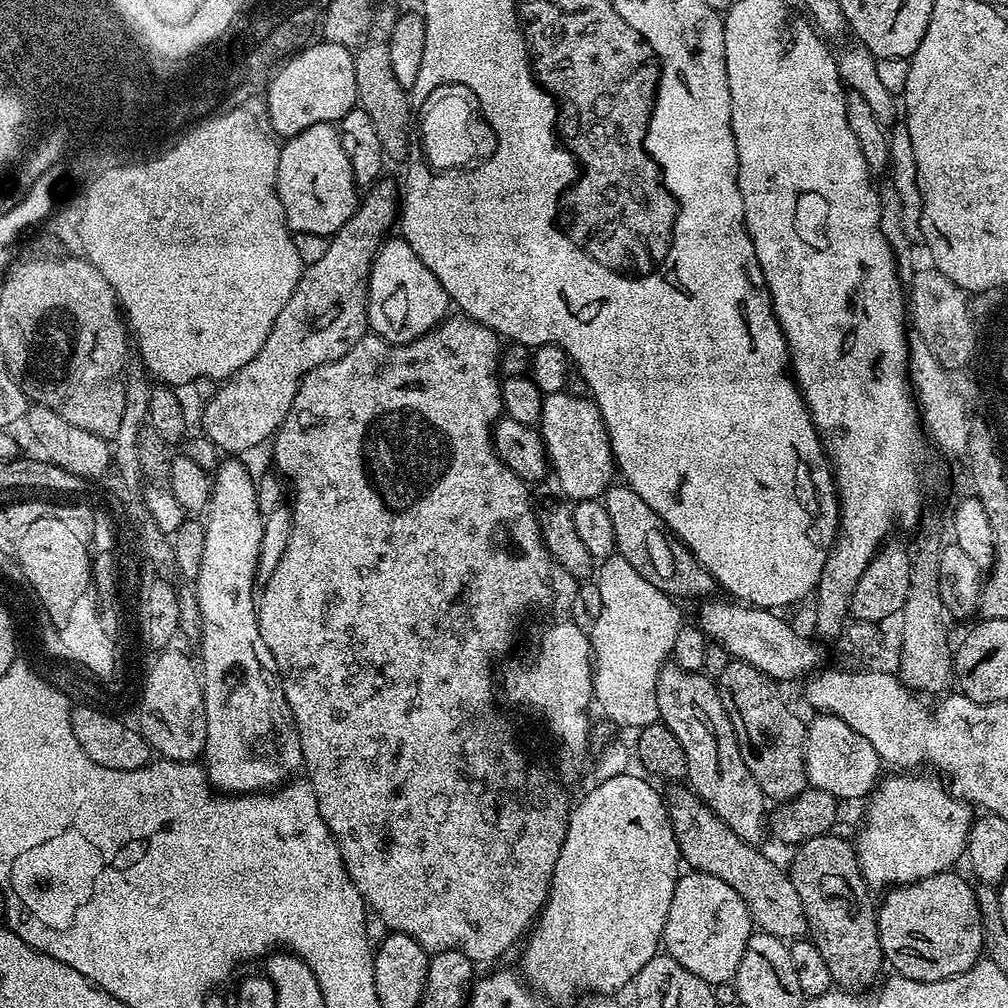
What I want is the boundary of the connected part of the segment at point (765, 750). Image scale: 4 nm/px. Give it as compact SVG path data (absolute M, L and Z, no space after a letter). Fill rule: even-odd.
M732 660L721 670L718 675L718 687L722 706L726 706L726 714L736 731L736 739L740 741L740 753L750 770L754 774L754 782L764 791L769 801L787 802L795 800L798 794L802 794L809 787L807 772L804 769L805 746L805 721L800 721L794 713L788 709L786 701L780 697L777 681L771 680L762 670L750 666L741 660Z

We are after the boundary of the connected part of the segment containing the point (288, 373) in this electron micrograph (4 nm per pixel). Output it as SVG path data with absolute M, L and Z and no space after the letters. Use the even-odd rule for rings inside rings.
M388 178L381 179L379 182L371 185L367 189L368 192L363 193L362 199L359 201L358 207L352 214L352 219L348 220L337 232L332 233L328 245L326 246L326 255L318 262L307 265L304 272L300 276L298 286L294 290L294 294L290 294L290 302L286 302L286 306L282 306L282 314L278 314L278 318L274 318L274 326L270 330L270 334L266 334L266 342L262 342L262 350L258 350L258 354L254 354L254 358L250 362L246 362L246 366L242 366L235 372L233 376L229 376L227 380L219 385L220 388L208 401L204 404L204 413L200 416L200 424L203 435L210 438L210 442L214 442L216 447L224 454L243 454L246 450L250 450L250 446L258 446L259 444L268 444L275 437L277 430L282 426L282 422L286 418L286 414L290 410L290 406L294 402L294 394L298 390L301 380L304 379L306 373L314 370L323 364L334 362L338 358L342 358L342 354L346 354L354 347L361 338L369 331L368 327L368 279L370 278L370 270L372 269L372 260L376 257L376 251L380 249L380 245L384 243L388 232L393 231L394 225L398 220L398 188L388 181Z

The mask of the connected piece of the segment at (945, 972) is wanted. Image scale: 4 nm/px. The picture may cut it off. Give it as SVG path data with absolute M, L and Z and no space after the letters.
M956 870L939 872L913 884L885 891L883 896L884 901L881 899L878 904L876 921L884 958L893 973L918 982L938 982L970 970L981 959L984 952L984 927L976 901L976 888L968 885Z

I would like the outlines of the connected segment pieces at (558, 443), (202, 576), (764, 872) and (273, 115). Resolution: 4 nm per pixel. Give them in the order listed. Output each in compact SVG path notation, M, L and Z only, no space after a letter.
M572 390L544 397L538 431L548 455L551 475L556 475L559 495L565 501L600 500L617 471L612 447L598 406L587 395L575 396Z
M225 459L215 469L212 476L212 496L206 509L207 516L208 520L203 521L206 543L202 549L202 570L198 570L194 581L201 618L198 662L202 667L206 714L206 746L202 753L202 764L206 769L209 785L217 793L264 794L289 783L303 769L304 759L294 714L286 702L284 691L278 687L276 663L266 642L262 642L256 617L256 563L262 541L264 516L256 501L256 491L250 474L239 459Z
M691 790L676 792L667 797L668 817L676 831L681 859L691 868L714 874L738 891L751 912L753 925L786 942L805 937L808 932L802 900L795 890L791 875L784 871L755 845L745 842L722 822Z
M313 42L308 48L303 48L298 55L292 57L291 60L287 60L285 64L282 64L276 75L271 77L266 84L266 96L268 92L268 120L272 123L272 128L277 132L275 135L280 138L287 138L290 136L297 136L302 130L306 130L310 126L315 124L330 124L338 122L344 117L351 108L357 107L358 101L356 99L356 79L354 78L354 62L356 61L355 55L349 49L338 46L337 44L330 44L327 42Z

